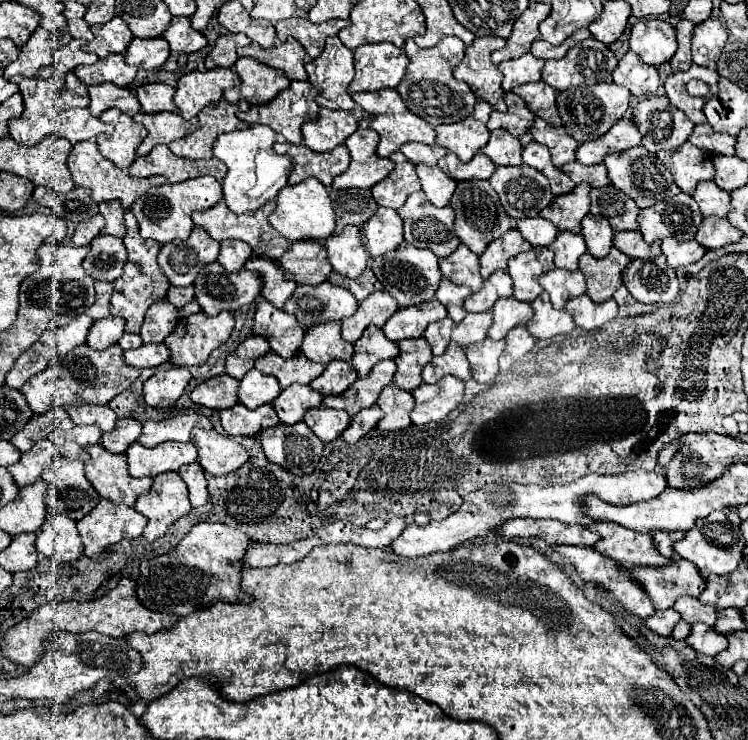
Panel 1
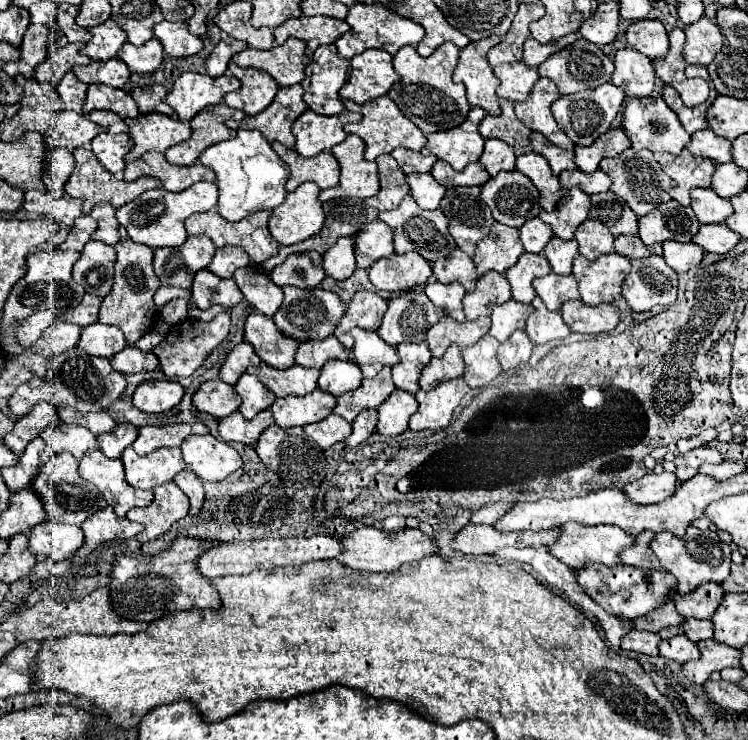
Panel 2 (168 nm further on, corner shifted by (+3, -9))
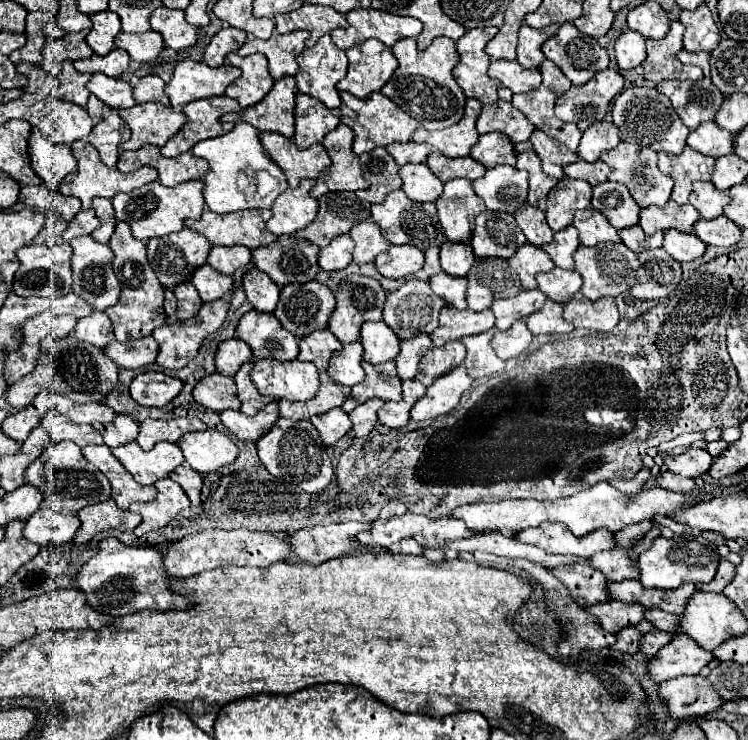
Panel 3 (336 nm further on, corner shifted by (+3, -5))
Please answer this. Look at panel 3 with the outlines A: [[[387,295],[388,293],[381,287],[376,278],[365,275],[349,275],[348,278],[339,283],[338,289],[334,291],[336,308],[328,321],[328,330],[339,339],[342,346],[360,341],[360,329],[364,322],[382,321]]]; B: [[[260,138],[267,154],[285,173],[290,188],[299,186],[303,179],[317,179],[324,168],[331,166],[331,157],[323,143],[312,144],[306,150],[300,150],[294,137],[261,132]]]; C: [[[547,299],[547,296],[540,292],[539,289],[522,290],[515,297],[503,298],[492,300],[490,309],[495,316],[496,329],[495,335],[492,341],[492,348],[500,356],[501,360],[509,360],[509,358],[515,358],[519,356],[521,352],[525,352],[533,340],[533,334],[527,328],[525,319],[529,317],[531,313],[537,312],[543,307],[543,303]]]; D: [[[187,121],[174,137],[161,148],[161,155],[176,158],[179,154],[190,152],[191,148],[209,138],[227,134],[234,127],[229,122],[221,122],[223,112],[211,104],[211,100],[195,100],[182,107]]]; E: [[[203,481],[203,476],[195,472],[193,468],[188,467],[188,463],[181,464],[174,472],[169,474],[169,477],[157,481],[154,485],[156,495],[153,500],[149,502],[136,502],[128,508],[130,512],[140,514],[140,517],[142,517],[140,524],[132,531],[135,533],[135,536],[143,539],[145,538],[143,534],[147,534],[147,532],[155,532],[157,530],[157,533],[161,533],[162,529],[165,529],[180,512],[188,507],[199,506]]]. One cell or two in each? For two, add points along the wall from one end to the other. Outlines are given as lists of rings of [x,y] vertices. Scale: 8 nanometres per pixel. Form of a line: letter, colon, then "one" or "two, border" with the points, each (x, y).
A: one
B: one
C: two, border (524, 321), (518, 319), (507, 329), (496, 330)
D: one
E: two, border (168, 477), (184, 492), (190, 506)

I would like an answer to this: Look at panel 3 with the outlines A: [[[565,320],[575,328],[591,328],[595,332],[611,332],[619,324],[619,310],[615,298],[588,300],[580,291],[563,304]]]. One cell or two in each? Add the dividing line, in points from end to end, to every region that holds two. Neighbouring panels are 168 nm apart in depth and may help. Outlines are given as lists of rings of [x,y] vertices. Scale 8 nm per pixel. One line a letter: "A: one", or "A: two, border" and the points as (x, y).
A: one

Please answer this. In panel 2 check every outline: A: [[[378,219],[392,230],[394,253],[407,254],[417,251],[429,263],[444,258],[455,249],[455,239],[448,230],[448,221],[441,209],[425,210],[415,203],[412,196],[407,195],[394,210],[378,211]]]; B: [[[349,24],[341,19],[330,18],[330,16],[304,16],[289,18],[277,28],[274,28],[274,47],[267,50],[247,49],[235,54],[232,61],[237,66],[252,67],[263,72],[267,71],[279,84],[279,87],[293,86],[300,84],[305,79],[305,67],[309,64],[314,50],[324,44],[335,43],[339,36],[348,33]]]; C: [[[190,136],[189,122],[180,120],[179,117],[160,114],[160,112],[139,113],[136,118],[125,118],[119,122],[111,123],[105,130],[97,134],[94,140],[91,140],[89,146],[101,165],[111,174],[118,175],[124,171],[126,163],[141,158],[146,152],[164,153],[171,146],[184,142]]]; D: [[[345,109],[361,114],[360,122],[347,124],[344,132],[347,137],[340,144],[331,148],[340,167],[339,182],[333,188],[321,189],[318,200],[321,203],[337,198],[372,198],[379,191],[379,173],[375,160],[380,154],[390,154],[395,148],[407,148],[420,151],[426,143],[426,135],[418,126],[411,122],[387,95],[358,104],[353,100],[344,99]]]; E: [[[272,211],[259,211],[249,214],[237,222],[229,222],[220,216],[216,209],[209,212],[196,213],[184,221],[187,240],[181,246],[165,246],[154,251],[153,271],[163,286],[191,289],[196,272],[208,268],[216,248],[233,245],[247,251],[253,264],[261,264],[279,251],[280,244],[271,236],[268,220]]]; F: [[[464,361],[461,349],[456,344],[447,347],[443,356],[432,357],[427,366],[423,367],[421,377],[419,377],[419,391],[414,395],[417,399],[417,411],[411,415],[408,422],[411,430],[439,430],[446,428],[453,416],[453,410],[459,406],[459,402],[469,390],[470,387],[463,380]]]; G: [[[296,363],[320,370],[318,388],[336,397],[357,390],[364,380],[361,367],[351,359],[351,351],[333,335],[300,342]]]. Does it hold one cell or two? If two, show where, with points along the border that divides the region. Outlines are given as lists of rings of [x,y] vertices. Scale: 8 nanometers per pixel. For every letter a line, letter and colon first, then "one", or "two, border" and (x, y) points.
A: one
B: two, border (275, 44), (282, 43), (288, 37), (298, 37), (305, 44), (305, 52), (310, 57)
C: two, border (124, 120), (131, 139), (131, 146), (123, 156), (126, 162)
D: two, border (347, 135), (349, 133), (357, 135), (364, 145), (363, 156), (367, 160), (374, 161)
E: two, border (188, 235), (205, 234), (216, 247)
F: two, border (461, 377), (441, 381), (428, 391), (419, 389)
G: two, border (350, 358), (329, 359), (320, 370)

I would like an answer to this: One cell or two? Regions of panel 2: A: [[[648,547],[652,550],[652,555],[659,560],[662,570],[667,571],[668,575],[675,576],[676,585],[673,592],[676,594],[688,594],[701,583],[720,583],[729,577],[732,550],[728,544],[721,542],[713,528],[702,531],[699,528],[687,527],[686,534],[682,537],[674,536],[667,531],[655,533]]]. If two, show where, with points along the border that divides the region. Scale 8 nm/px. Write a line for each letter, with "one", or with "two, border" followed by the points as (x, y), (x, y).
A: one

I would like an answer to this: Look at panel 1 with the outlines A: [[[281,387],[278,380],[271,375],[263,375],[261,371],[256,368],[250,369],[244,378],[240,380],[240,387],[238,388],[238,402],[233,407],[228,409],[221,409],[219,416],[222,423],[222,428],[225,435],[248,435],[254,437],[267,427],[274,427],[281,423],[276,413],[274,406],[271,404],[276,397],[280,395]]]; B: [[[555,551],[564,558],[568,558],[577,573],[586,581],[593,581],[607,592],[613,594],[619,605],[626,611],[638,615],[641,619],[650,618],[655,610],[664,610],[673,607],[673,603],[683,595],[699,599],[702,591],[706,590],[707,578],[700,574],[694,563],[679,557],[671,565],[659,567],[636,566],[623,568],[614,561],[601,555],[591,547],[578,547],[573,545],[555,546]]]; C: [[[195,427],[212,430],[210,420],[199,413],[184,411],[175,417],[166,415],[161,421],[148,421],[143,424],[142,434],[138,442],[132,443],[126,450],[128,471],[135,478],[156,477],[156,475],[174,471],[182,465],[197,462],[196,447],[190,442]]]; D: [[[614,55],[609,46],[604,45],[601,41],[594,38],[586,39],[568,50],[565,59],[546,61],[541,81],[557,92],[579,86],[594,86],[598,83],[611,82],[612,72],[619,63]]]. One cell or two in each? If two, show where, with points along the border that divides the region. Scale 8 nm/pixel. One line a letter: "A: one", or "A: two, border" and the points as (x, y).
A: two, border (239, 403), (241, 402), (251, 409), (261, 404), (270, 404)
B: two, border (622, 570), (630, 574), (641, 585), (656, 609)
C: two, border (136, 442), (146, 447), (154, 446), (165, 440), (189, 442)
D: one

